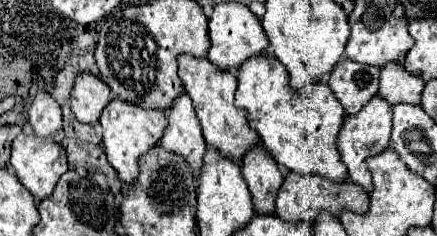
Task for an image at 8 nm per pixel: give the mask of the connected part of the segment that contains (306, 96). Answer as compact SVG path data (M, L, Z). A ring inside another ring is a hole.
M262 54L252 56L252 60L246 60L238 68L234 104L248 112L250 126L260 134L262 146L266 146L278 164L298 174L320 174L332 180L344 180L348 176L336 150L336 134L346 112L334 98L330 86L316 82L302 90L294 90L288 82L284 64L272 54Z

